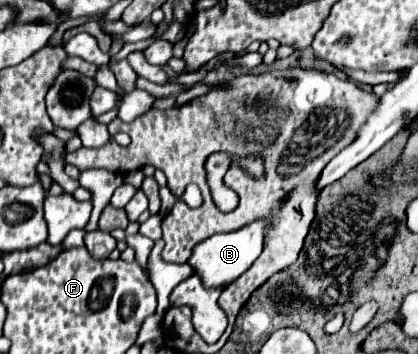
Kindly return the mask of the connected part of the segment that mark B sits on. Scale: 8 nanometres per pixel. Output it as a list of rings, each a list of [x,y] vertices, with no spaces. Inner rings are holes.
[[[255,220],[245,224],[243,228],[235,230],[235,232],[225,232],[225,234],[215,234],[207,240],[203,240],[199,246],[195,246],[189,264],[199,272],[199,276],[203,278],[205,286],[227,286],[233,280],[237,280],[245,270],[249,270],[249,266],[259,258],[261,250],[263,250],[263,242],[265,242],[265,234],[267,234],[267,224],[269,220]]]

